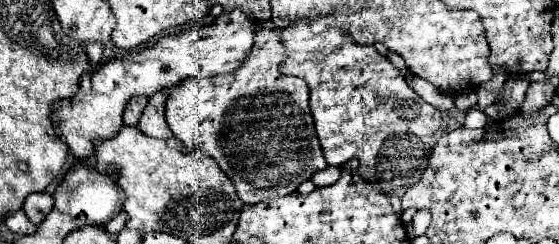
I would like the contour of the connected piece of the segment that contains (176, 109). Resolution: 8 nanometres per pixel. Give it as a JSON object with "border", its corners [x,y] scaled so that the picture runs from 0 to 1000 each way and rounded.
{"border":[[[465,115],[456,148],[456,189],[438,262],[417,303],[392,303],[377,320],[335,320],[320,352],[302,369],[295,475],[313,566],[342,623],[360,615],[392,672],[392,689],[413,730],[431,828],[460,836],[478,811],[496,811],[521,795],[538,746],[553,738],[564,705],[581,697],[585,664],[564,549],[556,451],[553,451],[553,369],[538,320],[503,303],[503,254],[510,246],[510,189],[497,123]]]}

